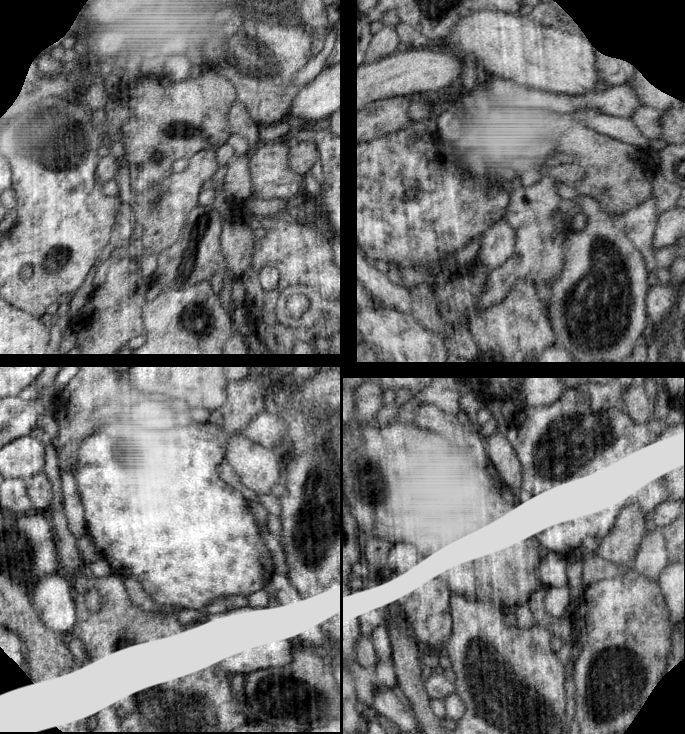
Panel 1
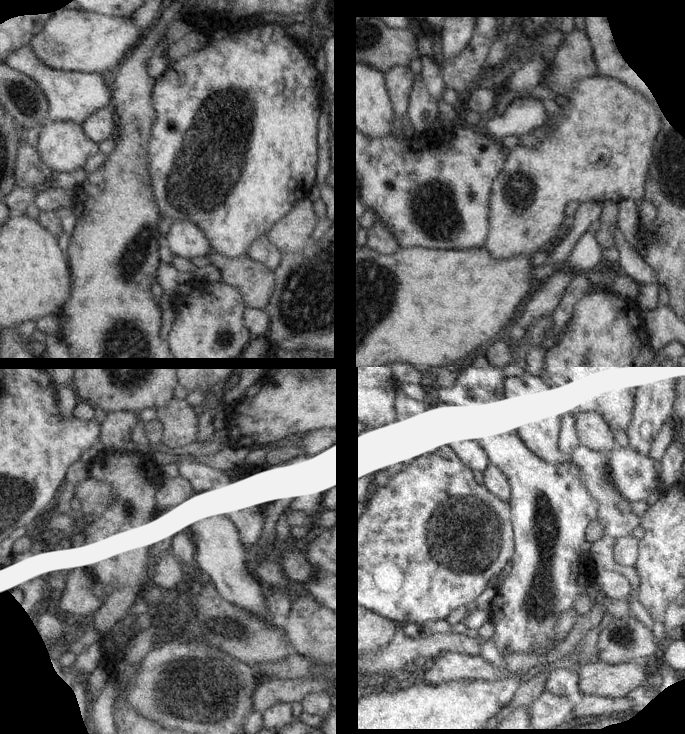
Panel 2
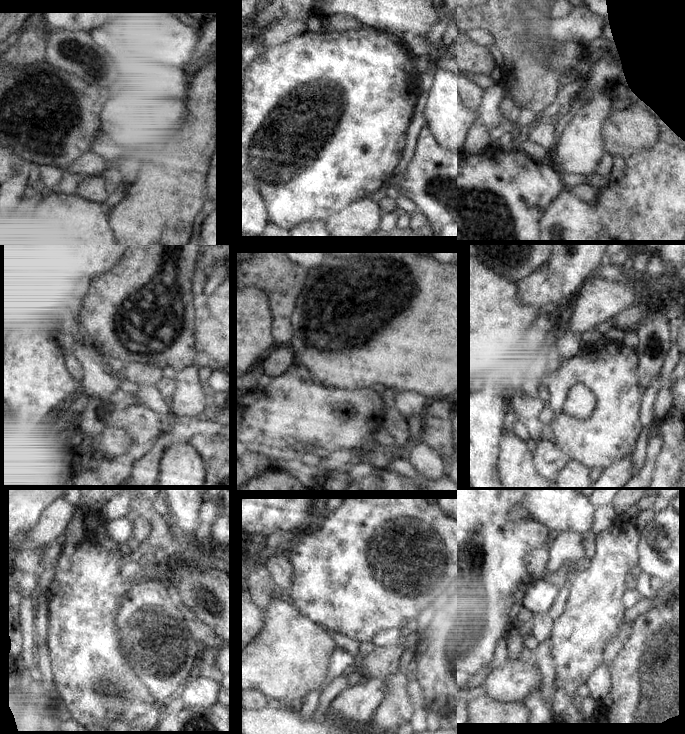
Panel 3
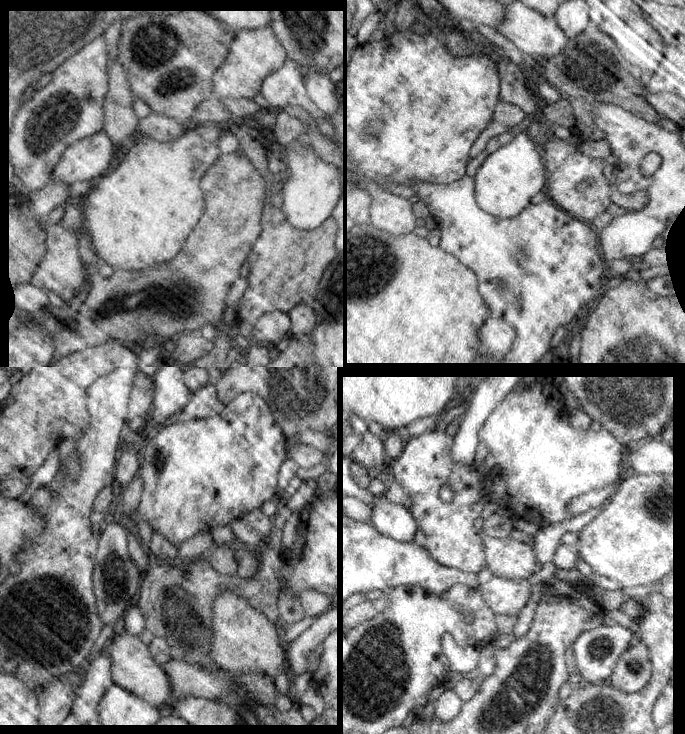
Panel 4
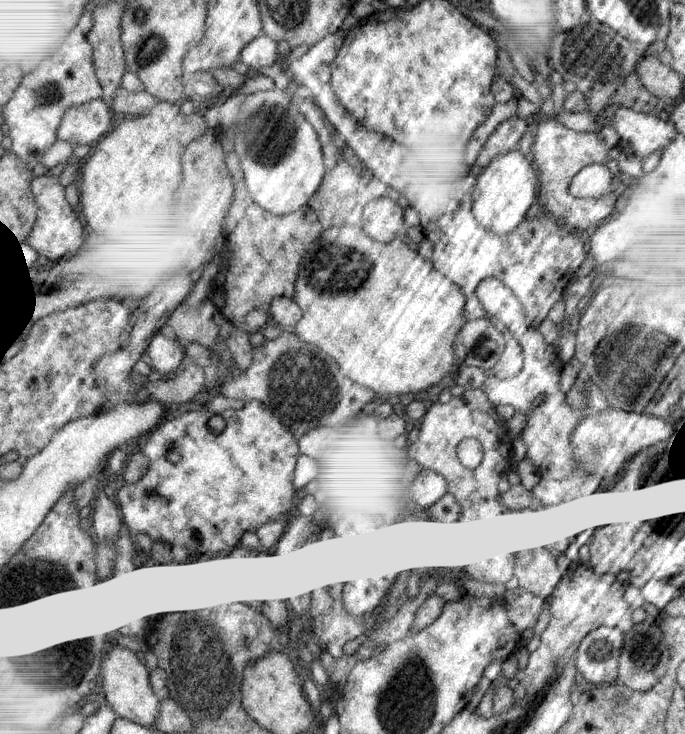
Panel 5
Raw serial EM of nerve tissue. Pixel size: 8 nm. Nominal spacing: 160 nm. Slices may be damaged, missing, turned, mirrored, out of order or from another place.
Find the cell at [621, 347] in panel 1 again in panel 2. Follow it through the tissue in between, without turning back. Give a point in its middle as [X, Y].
[614, 511]

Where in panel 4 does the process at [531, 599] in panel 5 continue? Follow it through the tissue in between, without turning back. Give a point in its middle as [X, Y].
[507, 597]

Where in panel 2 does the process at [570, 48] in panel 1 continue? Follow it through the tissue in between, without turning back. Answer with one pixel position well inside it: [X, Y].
[423, 715]

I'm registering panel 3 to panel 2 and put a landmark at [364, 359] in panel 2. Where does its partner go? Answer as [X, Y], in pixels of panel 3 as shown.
[367, 364]

